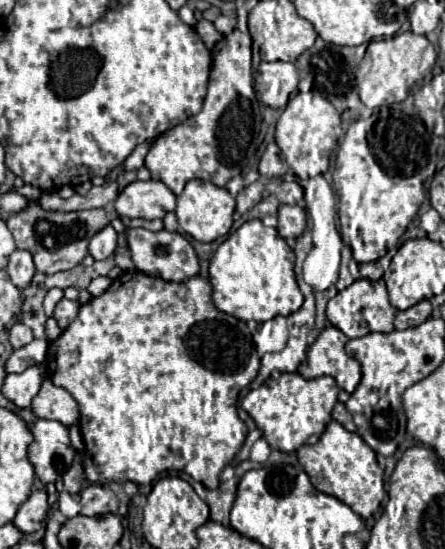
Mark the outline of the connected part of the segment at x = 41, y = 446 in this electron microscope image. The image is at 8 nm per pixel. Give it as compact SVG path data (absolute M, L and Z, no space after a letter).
M38 419L32 435L34 441L28 447L28 459L42 483L54 483L68 471L76 453L68 437L68 427L60 421Z

